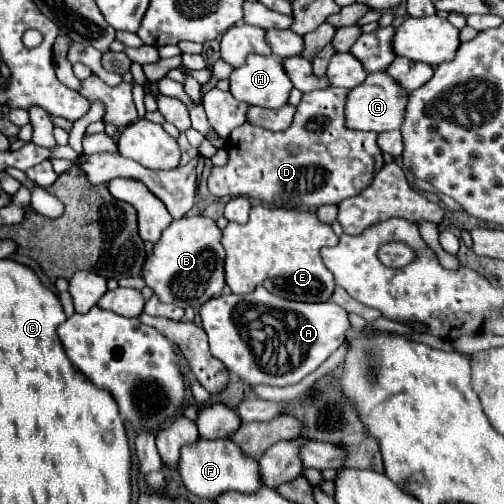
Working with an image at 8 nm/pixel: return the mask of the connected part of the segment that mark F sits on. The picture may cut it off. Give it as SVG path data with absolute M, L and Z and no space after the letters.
M199 439L193 445L185 445L181 449L179 459L179 475L185 487L203 499L217 499L227 491L239 493L255 493L263 487L263 479L259 477L259 463L253 457L241 453L241 449L231 439Z

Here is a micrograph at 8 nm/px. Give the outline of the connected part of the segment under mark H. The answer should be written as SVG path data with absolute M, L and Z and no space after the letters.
M251 53L245 61L245 65L237 67L231 77L229 77L229 91L233 93L235 99L245 101L249 105L261 105L261 107L269 107L269 109L279 109L283 105L287 105L289 101L289 93L293 89L291 79L287 77L285 69L283 69L283 61L275 55L259 55L259 53Z

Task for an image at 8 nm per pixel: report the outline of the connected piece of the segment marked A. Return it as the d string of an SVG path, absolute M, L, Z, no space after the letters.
M263 287L243 295L229 293L209 299L201 307L201 321L209 335L211 353L223 361L229 373L251 387L299 383L343 345L345 331L349 329L347 311L333 301L287 301Z

